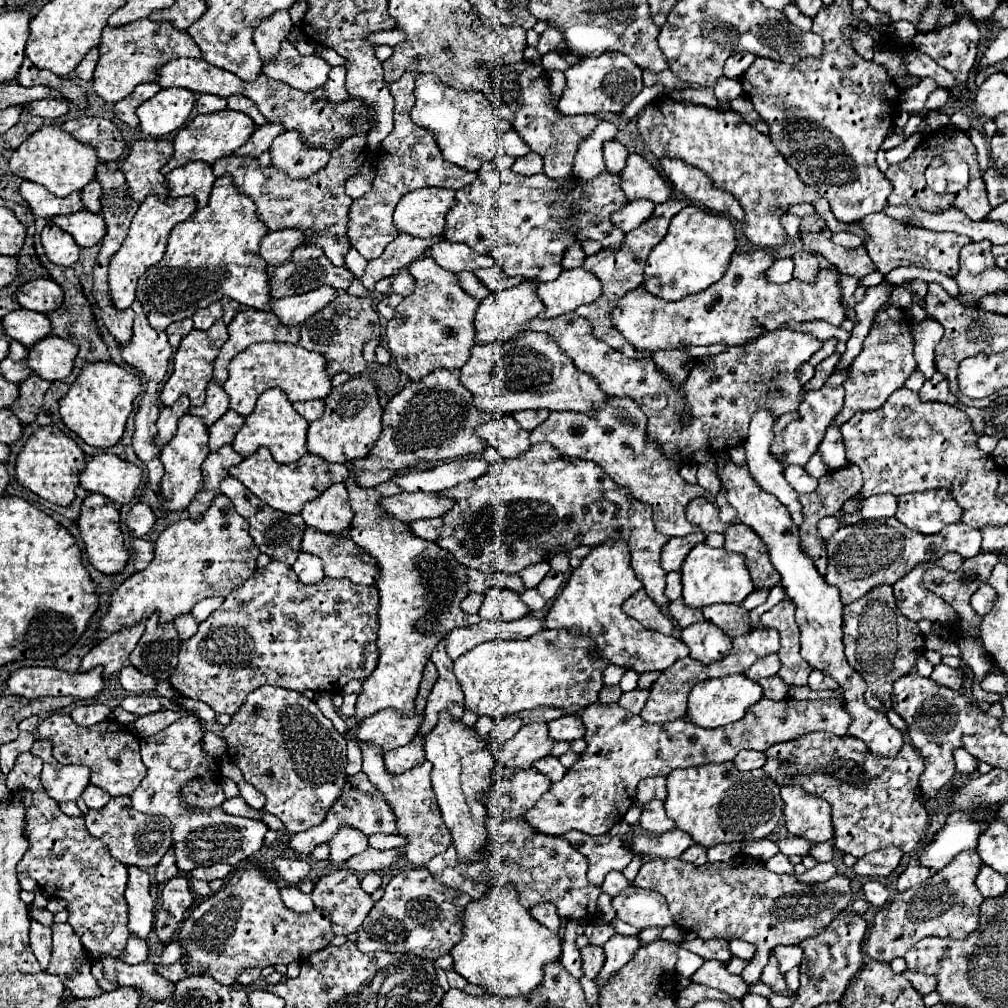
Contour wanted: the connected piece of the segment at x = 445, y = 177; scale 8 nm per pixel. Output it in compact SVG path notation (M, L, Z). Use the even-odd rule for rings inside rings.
M406 71L398 81L388 83L388 89L396 101L394 109L394 129L392 133L380 143L380 157L378 157L378 167L376 167L376 177L372 183L372 189L356 199L350 207L350 217L348 217L348 237L354 249L358 253L372 261L382 255L388 243L396 239L396 229L392 225L392 213L402 195L420 189L420 187L448 187L448 189L462 189L470 185L476 179L476 173L468 173L460 169L458 165L452 165L442 159L440 149L434 141L434 135L418 127L410 119L410 109L414 105L414 81L420 73L418 71Z

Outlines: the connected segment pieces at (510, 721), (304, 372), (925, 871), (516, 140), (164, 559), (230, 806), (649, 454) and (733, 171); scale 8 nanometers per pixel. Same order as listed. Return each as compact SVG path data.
M510 715L510 717L504 717L500 721L496 721L492 733L490 733L490 739L498 739L498 741L508 741L514 737L514 733L520 729L522 725L522 719L516 717L516 715Z
M254 343L242 353L238 353L230 361L230 377L224 383L224 391L230 397L230 409L242 417L248 417L254 409L256 399L266 389L282 389L288 399L294 401L308 401L308 399L324 399L332 385L330 377L326 375L326 361L320 353L306 351L300 345L290 343Z
M910 859L910 863L908 863L906 871L904 871L904 873L898 877L898 881L896 881L896 891L898 891L898 893L904 893L906 889L920 885L920 883L922 883L922 881L926 881L928 877L932 877L934 873L936 873L936 871L932 871L932 869L928 869L928 867L918 865L918 861L916 861L916 859Z
M512 129L512 131L508 131L508 133L502 137L502 147L504 147L504 151L506 151L510 157L514 157L514 159L516 159L520 153L522 153L522 155L526 155L526 153L530 151L528 147L524 147L524 149L520 149L520 151L518 151L518 147L520 147L520 145L522 145L522 139L518 137L518 133L516 133L514 129Z
M216 497L202 521L184 519L158 535L150 565L130 575L112 593L110 607L98 623L98 641L124 627L146 621L152 613L160 613L158 623L164 625L174 621L180 613L190 613L192 607L206 597L226 597L234 587L252 577L258 553L260 549L248 533L248 521L238 515L228 497Z
M238 795L238 797L232 797L232 799L226 799L222 805L224 813L228 815L238 815L238 817L250 817L250 819L260 819L260 811L252 809L250 805L246 805L246 801Z
M608 397L606 405L596 417L584 417L580 413L562 411L550 413L550 417L534 431L530 431L530 443L550 443L554 445L562 457L578 457L590 459L598 463L608 477L616 485L626 487L632 497L640 503L650 503L654 509L654 525L660 533L668 537L682 537L690 533L698 533L698 525L688 523L686 505L692 497L702 497L704 491L700 485L688 485L678 475L678 465L672 465L666 457L662 457L660 447L654 441L644 439L646 417L642 409L632 399Z
M660 95L638 117L638 129L654 155L662 153L666 157L682 159L684 163L708 173L716 189L732 193L746 213L746 237L760 249L782 249L788 243L788 235L782 229L780 219L792 205L814 203L814 199L820 199L820 193L814 187L804 185L798 173L784 161L784 157L780 157L770 137L744 123L736 111L682 105L674 103L668 95Z

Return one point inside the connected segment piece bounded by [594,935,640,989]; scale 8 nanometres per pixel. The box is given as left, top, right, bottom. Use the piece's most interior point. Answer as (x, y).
(619, 949)

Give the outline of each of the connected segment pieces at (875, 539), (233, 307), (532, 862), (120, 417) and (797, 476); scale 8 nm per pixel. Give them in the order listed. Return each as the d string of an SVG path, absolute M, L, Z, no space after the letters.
M896 517L866 519L860 525L840 527L828 541L832 541L832 585L838 589L848 587L848 597L840 597L844 605L854 603L878 585L894 585L900 577L910 573L924 561L936 561L944 553L958 553L964 559L976 557L980 549L980 531L964 523L952 523L940 533L922 535L908 529Z
M222 297L220 303L222 303L222 309L224 309L224 317L222 317L222 321L228 325L228 323L232 321L232 317L238 313L240 303L236 303L236 301L230 299L230 297Z
M486 817L484 825L488 829L486 857L480 861L458 861L456 849L454 845L450 845L426 867L438 883L464 891L472 899L480 899L488 889L494 889L496 885L504 887L508 883L514 883L520 893L520 903L526 909L538 903L554 903L560 917L586 923L592 923L598 917L596 899L602 889L586 879L588 859L580 855L568 841L532 829L524 817L504 821Z
M86 361L68 393L60 399L60 417L84 443L94 447L112 447L124 433L132 401L140 393L140 379L114 361Z
M786 465L784 477L798 493L812 493L818 487L818 479L808 475L804 467L798 467L798 465Z

